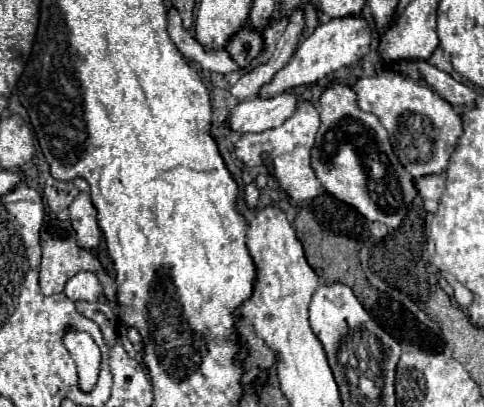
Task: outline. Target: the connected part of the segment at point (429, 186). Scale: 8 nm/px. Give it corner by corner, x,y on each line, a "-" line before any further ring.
442,175
420,177
420,179
416,179
416,189
418,189
420,197
438,201
438,197
442,195
442,189
444,189
444,177

